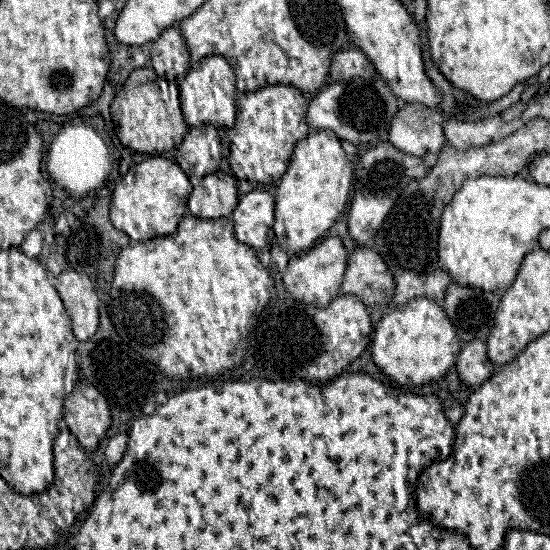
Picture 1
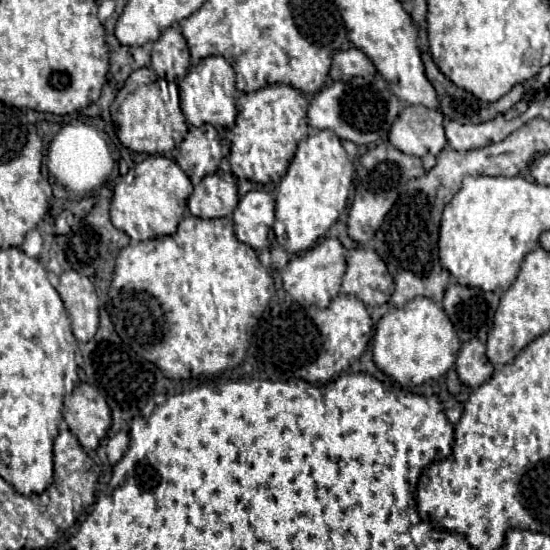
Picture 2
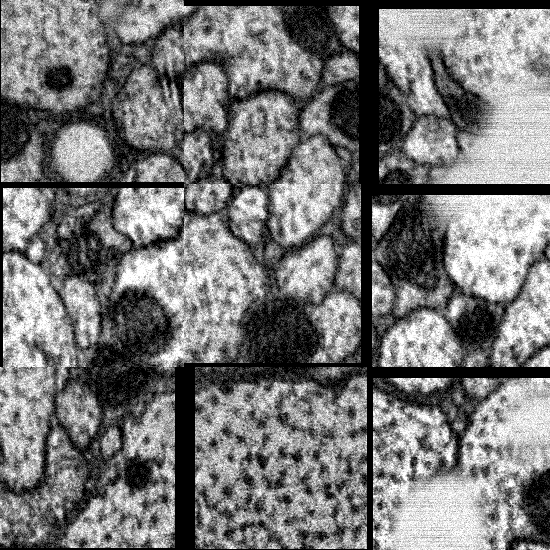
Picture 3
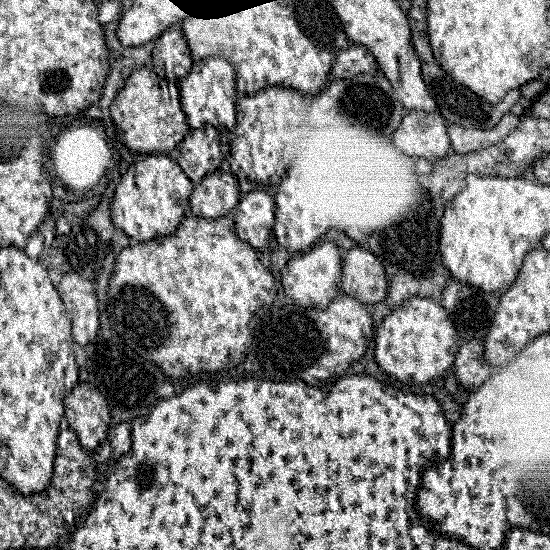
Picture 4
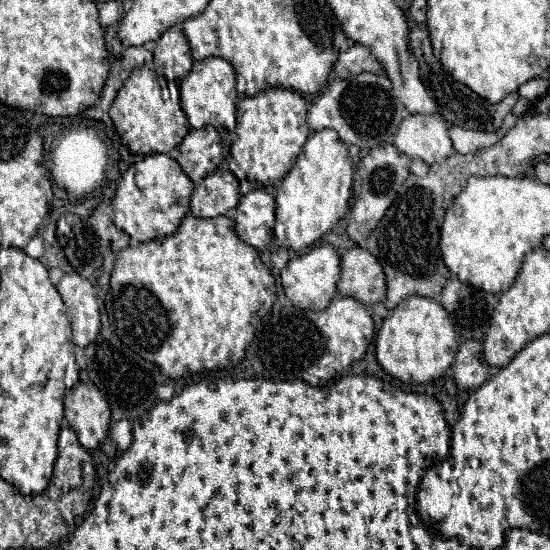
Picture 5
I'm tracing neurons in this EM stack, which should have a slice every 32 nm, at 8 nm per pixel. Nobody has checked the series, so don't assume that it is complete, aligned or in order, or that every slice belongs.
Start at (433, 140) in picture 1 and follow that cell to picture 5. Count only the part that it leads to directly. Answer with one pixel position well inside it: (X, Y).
(428, 138)

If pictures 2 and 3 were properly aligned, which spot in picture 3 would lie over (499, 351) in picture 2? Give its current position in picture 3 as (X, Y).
(504, 362)

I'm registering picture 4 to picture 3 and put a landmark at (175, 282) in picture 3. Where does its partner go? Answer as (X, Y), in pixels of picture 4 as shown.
(173, 277)

